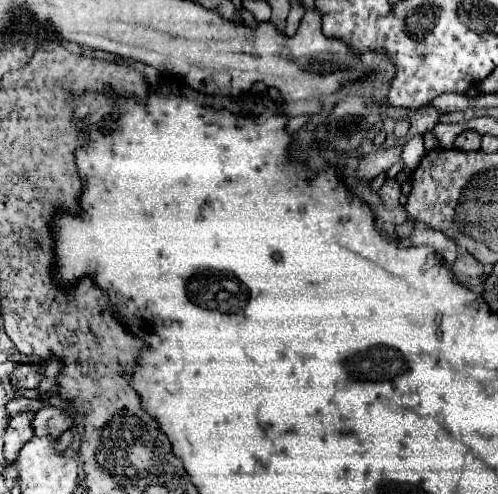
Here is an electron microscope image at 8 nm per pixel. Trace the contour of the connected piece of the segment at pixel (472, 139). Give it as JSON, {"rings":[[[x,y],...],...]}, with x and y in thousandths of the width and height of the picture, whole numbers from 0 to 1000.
{"rings":[[[932,265],[932,298],[920,298],[932,302],[928,306],[960,306],[964,302],[964,285],[968,285],[968,273],[956,269],[956,265]]]}

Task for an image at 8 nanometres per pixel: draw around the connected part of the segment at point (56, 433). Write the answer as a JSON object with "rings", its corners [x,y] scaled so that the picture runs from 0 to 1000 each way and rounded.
{"rings":[[[84,824],[64,848],[64,868],[68,881],[76,885],[116,889],[133,868],[141,868],[141,860],[145,860],[141,840],[108,824]]]}

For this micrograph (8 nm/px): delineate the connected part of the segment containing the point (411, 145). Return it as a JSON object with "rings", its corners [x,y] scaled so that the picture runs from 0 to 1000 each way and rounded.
{"rings":[[[841,271],[827,277],[811,296],[803,320],[811,330],[811,344],[835,340],[851,316],[851,281],[849,273]]]}

